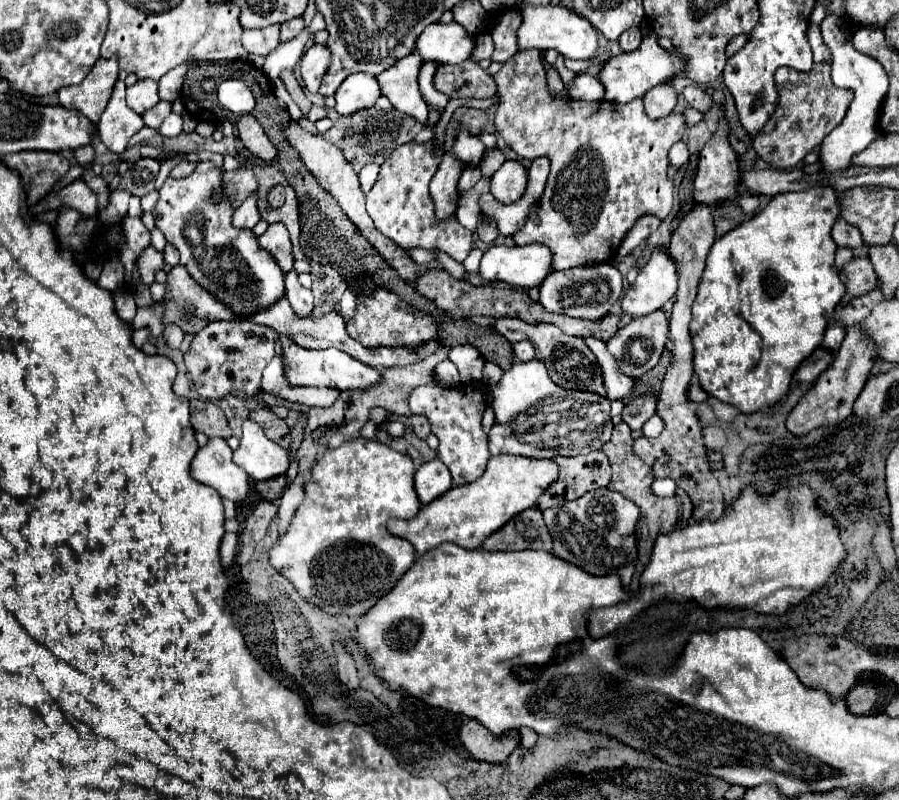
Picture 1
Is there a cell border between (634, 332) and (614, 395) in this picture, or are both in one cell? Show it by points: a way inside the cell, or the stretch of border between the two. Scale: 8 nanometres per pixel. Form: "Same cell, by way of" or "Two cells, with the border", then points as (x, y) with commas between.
Two cells, with the border (605, 342), (605, 347), (616, 359), (620, 372), (626, 376), (635, 377)

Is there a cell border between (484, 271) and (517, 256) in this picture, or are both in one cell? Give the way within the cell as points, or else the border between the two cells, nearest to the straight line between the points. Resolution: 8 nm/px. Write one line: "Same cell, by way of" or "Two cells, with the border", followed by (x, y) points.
Same cell, by way of (499, 254)

